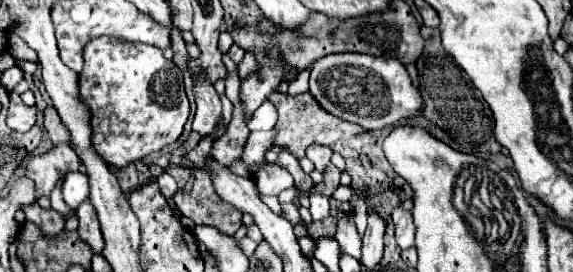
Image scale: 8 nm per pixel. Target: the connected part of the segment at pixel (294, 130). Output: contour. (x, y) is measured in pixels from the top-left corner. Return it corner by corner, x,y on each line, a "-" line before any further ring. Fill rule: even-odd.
274,91
270,97
268,97
276,109
278,109
278,123
276,123
276,145
286,145
288,151
302,159
304,157
304,151
314,145
314,143
320,143
320,145
332,145
334,141
338,139
348,139
348,137
356,137
362,133
360,125
354,125
354,123
348,123
348,121
342,121
338,117
330,117
330,113
326,113
326,109
322,109
322,105
318,105
318,101
314,101
314,95
312,93
300,93
300,95
284,95
284,93
278,93

